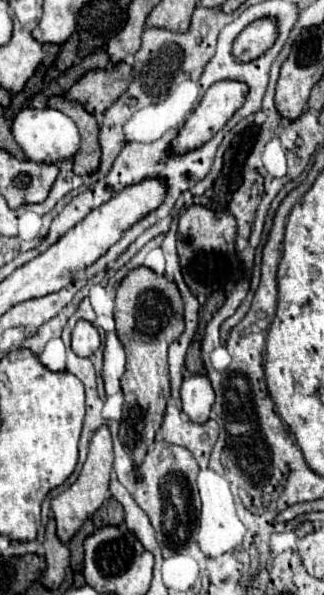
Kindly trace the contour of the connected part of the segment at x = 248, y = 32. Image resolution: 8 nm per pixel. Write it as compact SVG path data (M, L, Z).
M258 19L244 27L232 45L232 55L242 63L258 59L276 41L276 23L272 19Z

